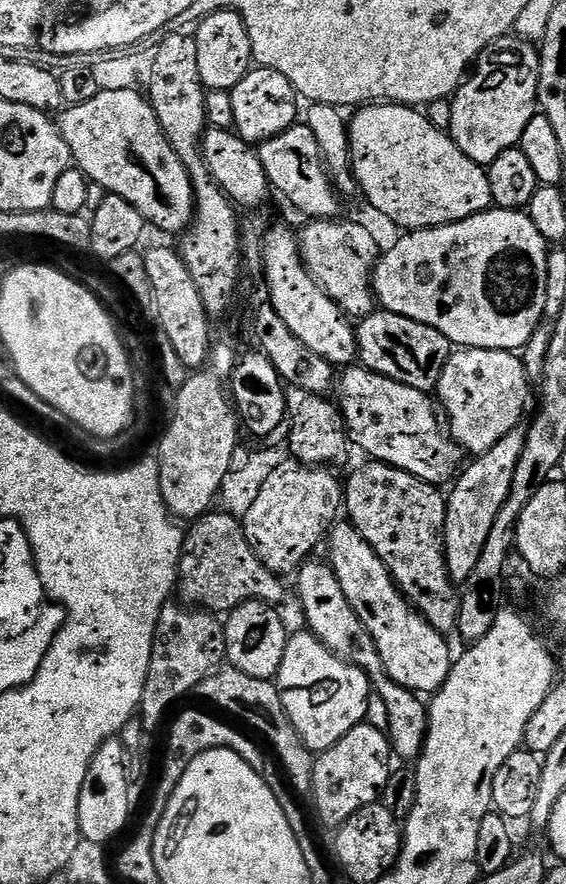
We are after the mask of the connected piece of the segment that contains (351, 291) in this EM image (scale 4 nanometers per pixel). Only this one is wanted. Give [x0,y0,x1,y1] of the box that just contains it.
[299,218,382,321]

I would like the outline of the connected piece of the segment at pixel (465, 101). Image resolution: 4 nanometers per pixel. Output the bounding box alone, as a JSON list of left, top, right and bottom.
[451,34,540,166]

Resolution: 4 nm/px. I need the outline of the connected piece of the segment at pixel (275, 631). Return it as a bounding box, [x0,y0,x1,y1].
[224,600,289,680]

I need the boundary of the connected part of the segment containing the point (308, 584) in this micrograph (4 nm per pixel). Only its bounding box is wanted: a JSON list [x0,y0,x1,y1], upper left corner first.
[296,560,428,762]

